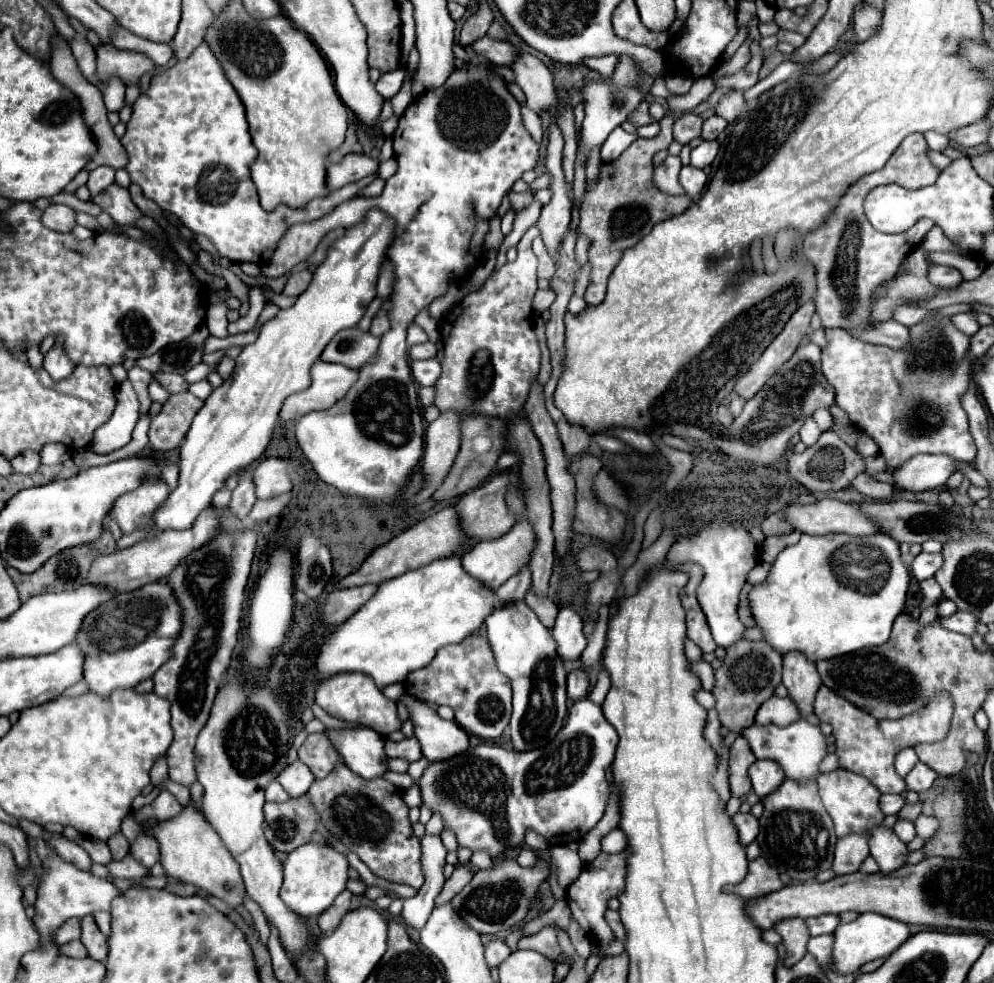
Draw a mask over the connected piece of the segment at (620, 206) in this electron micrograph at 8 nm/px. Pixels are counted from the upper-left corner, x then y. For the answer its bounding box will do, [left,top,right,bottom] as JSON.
[578,117,692,305]

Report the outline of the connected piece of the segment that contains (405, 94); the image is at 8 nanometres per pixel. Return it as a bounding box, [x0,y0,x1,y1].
[390,79,412,117]

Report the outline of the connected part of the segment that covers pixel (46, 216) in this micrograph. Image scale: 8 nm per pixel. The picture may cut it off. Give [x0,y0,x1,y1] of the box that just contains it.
[42,205,76,233]

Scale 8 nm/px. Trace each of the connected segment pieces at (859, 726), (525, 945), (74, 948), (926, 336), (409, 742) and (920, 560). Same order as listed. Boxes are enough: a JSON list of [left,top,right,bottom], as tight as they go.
[[814,687,952,793],[518,925,562,961],[60,941,88,957],[822,317,976,469],[386,737,422,763],[912,553,942,581]]

